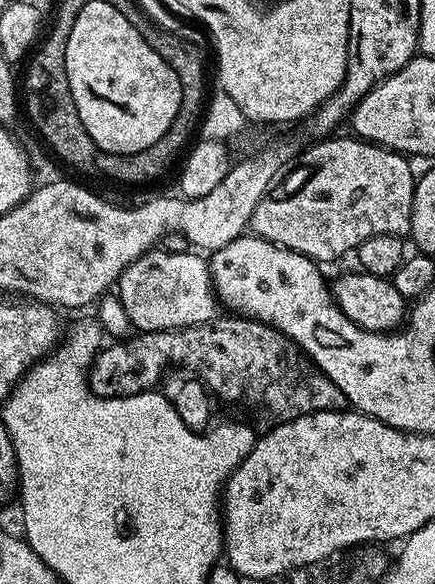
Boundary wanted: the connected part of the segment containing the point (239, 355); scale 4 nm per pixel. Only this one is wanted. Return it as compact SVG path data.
M216 316L211 318L208 322L202 322L201 324L193 324L192 326L186 326L180 330L158 330L157 332L139 332L134 336L128 337L126 340L115 340L111 343L112 346L104 348L100 354L96 353L91 359L89 367L89 381L91 383L91 391L97 395L98 398L124 398L125 396L133 396L134 394L142 394L144 392L151 392L160 385L161 379L168 373L167 366L175 365L175 368L182 368L184 371L190 372L196 379L200 379L204 386L210 391L216 399L224 398L227 402L240 402L243 406L248 406L251 410L256 410L261 417L267 421L267 424L278 424L281 422L288 422L290 418L298 418L300 414L311 414L315 410L341 410L348 405L347 397L341 392L341 388L337 388L337 384L333 384L324 376L318 372L312 372L308 376L307 382L301 375L295 371L295 362L291 359L291 354L287 351L289 347L288 339L284 338L274 326L258 321L246 316L227 316L231 318L223 318L224 316Z

